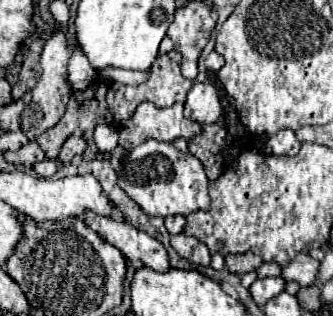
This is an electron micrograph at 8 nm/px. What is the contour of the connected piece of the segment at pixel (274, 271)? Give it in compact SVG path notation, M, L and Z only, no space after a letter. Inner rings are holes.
M264 263L256 273L258 273L260 279L264 279L264 277L278 277L282 273L282 267L278 263Z

